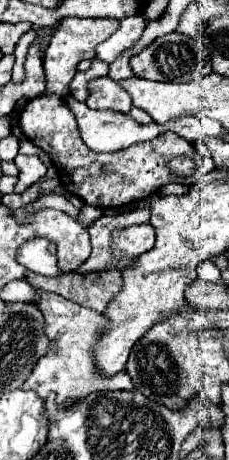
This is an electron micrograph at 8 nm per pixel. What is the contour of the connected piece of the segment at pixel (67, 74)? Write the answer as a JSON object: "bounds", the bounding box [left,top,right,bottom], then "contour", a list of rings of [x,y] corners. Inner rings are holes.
{"bounds":[46,17,118,97],"contour":[[[70,17],[64,19],[58,29],[54,31],[50,45],[46,49],[46,81],[56,83],[56,95],[68,97],[70,93],[70,81],[76,73],[76,65],[82,59],[94,59],[94,47],[108,39],[118,29],[118,19],[78,19]]]}

